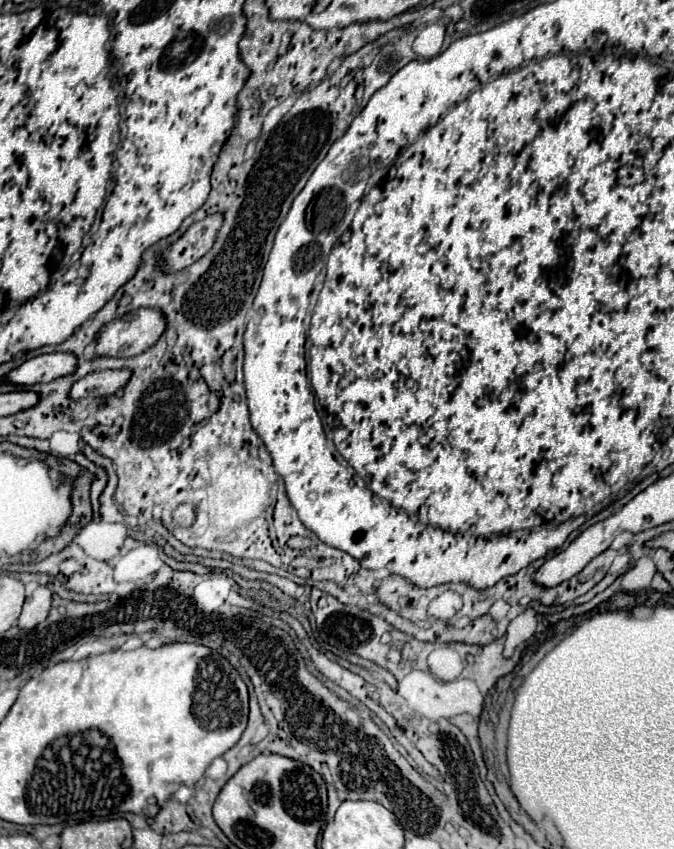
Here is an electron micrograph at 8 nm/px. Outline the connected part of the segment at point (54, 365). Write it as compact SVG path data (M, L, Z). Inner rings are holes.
M43 354L23 362L19 368L9 372L11 384L39 384L57 380L61 376L69 376L69 372L77 370L77 356L65 354Z

